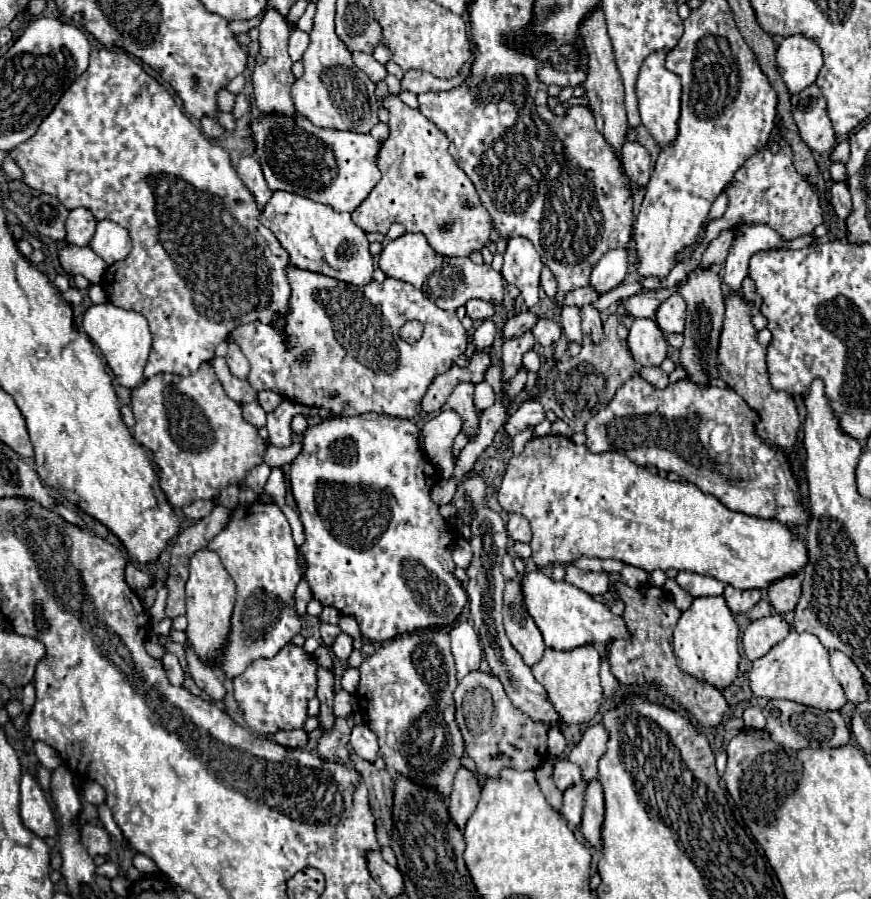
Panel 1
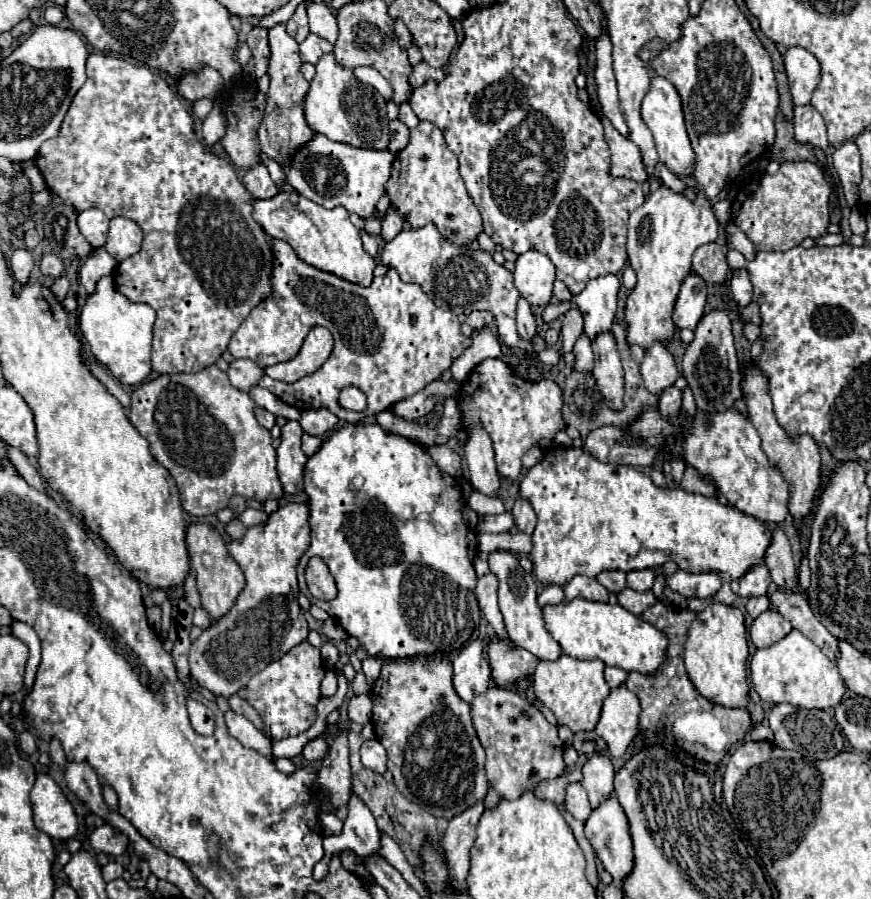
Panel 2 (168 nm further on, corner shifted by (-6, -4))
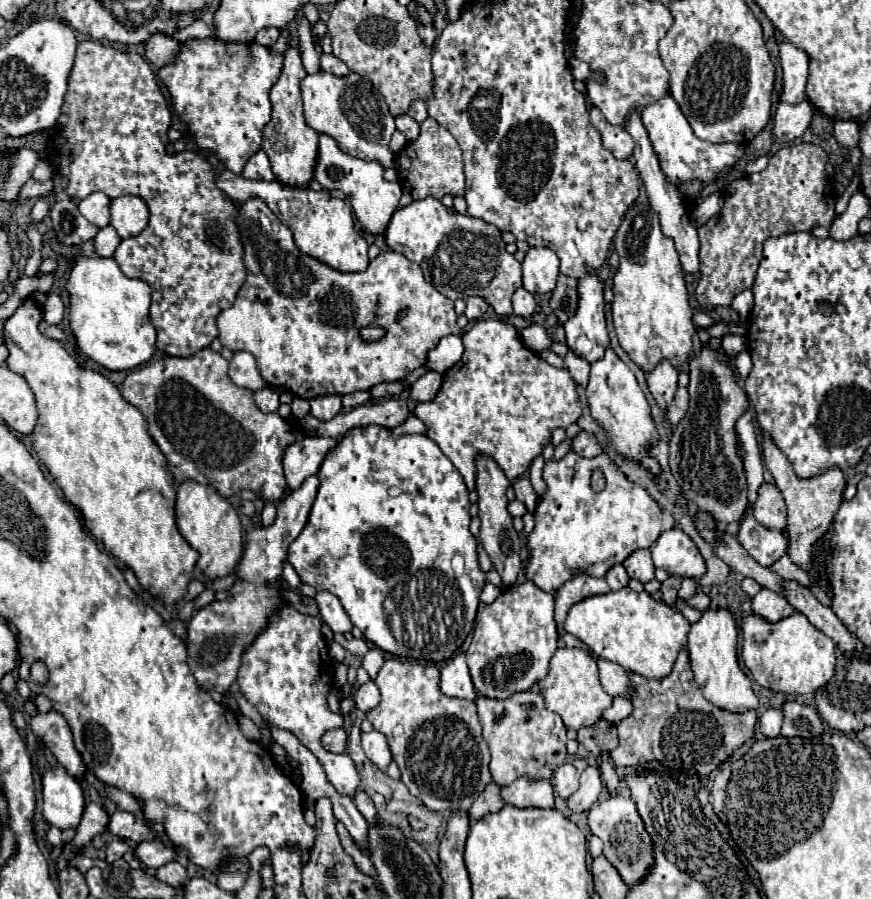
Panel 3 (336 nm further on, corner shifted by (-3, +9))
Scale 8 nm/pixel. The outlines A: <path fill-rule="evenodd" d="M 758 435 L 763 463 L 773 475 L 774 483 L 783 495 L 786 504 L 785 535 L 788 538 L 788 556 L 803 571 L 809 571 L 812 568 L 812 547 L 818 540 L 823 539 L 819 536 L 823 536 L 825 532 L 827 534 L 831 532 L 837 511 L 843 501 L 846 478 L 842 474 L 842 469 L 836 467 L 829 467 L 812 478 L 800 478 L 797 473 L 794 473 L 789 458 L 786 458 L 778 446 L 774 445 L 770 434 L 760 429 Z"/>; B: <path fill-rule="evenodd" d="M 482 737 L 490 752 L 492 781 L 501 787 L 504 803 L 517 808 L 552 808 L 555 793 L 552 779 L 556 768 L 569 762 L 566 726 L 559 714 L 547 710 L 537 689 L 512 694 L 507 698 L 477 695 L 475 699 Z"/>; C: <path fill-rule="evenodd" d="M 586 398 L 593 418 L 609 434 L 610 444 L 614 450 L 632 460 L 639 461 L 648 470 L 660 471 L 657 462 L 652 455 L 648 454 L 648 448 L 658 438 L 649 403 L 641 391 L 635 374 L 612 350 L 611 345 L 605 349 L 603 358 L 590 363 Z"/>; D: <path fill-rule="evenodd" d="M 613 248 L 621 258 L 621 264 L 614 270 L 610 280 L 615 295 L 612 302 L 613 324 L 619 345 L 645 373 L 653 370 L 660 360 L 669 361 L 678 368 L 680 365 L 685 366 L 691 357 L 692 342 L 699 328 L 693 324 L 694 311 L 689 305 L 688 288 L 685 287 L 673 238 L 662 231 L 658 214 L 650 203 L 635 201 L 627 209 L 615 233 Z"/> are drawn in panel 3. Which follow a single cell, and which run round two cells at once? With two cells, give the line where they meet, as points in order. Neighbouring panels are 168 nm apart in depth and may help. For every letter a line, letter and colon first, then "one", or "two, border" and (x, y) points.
A: one
B: two, border (551, 779), (547, 777), (533, 778), (520, 776), (501, 788)
C: one
D: one

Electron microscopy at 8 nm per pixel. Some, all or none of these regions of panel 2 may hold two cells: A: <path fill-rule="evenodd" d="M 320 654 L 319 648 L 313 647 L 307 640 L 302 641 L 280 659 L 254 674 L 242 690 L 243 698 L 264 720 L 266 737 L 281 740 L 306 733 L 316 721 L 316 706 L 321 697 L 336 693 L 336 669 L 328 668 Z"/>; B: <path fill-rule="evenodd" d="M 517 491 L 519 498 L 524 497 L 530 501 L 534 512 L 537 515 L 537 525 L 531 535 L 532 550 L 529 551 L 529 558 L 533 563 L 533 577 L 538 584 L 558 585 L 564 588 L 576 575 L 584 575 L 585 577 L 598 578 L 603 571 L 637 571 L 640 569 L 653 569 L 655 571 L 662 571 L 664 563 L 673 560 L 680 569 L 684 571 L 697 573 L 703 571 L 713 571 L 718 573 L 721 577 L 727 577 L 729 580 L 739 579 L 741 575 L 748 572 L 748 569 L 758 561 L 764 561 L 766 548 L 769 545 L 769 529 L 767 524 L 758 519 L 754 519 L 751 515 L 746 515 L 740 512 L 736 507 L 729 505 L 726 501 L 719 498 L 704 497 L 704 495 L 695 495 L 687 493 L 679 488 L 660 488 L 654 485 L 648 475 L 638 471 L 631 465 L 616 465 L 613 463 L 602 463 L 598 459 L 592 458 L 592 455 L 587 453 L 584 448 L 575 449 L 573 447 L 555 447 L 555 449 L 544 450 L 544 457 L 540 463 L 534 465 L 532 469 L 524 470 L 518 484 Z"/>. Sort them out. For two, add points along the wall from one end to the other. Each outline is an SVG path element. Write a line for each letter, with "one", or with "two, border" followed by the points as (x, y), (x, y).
A: two, border (328, 668), (320, 681), (321, 696)
B: one

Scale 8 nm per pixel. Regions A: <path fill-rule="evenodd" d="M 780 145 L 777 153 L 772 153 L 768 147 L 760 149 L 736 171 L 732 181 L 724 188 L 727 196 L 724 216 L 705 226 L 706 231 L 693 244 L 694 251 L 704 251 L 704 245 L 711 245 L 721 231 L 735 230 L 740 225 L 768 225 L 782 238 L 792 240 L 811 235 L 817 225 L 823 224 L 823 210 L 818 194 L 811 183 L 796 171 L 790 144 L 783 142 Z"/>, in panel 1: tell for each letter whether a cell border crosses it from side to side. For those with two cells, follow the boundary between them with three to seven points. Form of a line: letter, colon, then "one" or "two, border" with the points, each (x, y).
A: one

